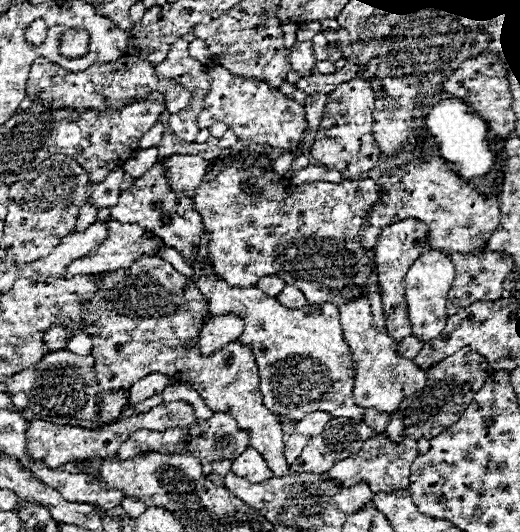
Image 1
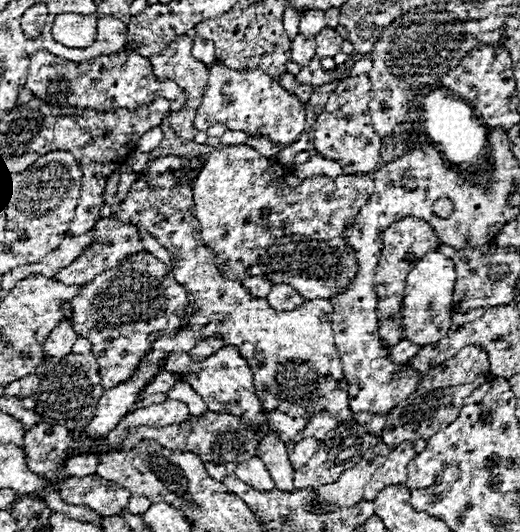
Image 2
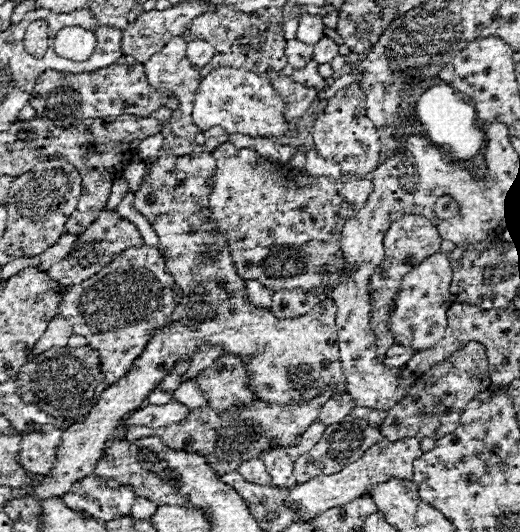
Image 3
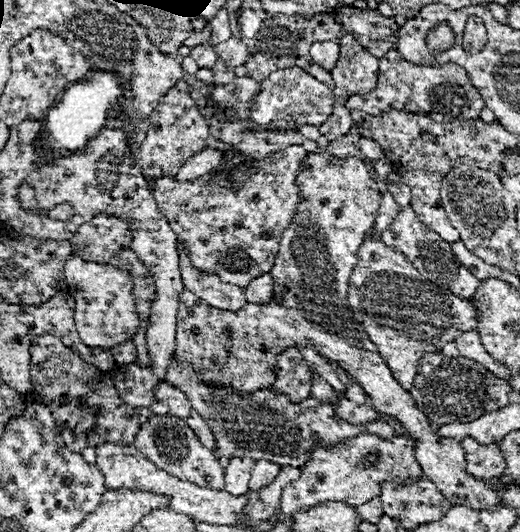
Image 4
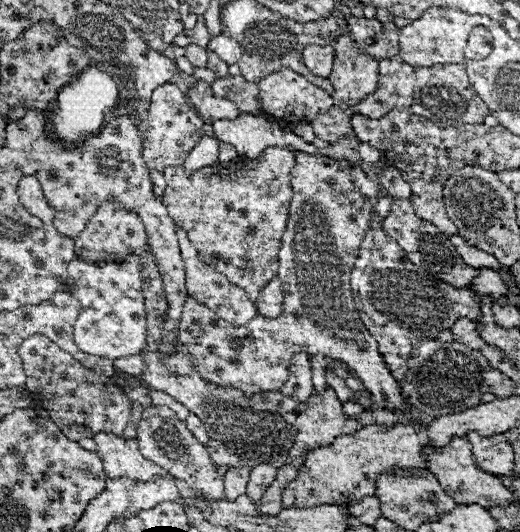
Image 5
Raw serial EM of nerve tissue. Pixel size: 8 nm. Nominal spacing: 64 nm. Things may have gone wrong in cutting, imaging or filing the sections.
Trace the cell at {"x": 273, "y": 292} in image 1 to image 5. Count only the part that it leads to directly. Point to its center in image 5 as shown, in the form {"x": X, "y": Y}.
{"x": 269, "y": 305}

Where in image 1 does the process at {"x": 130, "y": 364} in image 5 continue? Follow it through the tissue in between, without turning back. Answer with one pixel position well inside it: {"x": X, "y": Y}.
{"x": 410, "y": 348}

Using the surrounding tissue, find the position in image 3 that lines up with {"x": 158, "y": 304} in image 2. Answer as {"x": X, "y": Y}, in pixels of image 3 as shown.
{"x": 161, "y": 304}

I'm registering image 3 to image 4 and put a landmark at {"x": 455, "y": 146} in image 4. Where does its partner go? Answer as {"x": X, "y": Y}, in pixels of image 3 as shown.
{"x": 61, "y": 146}

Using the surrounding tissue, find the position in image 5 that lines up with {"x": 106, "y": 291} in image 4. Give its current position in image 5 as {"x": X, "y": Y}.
{"x": 109, "y": 297}

